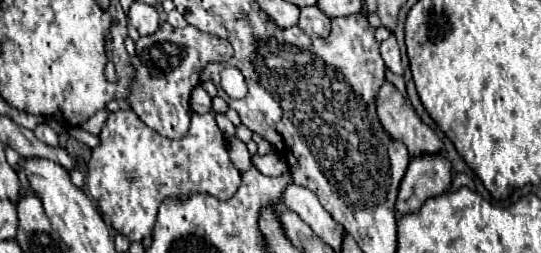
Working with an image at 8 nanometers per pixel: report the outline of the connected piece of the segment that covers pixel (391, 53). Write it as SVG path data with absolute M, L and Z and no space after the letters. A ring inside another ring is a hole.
M391 34L383 44L381 44L381 56L387 64L387 68L395 74L403 74L403 66L401 66L401 52L399 52L399 44L395 40L395 36Z

